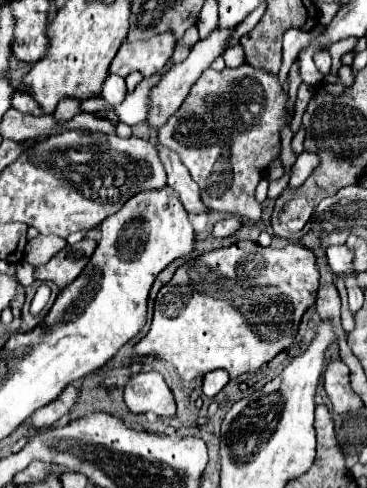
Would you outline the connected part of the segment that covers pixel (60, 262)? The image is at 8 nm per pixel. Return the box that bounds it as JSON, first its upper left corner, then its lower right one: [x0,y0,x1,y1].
[35,237,97,289]

